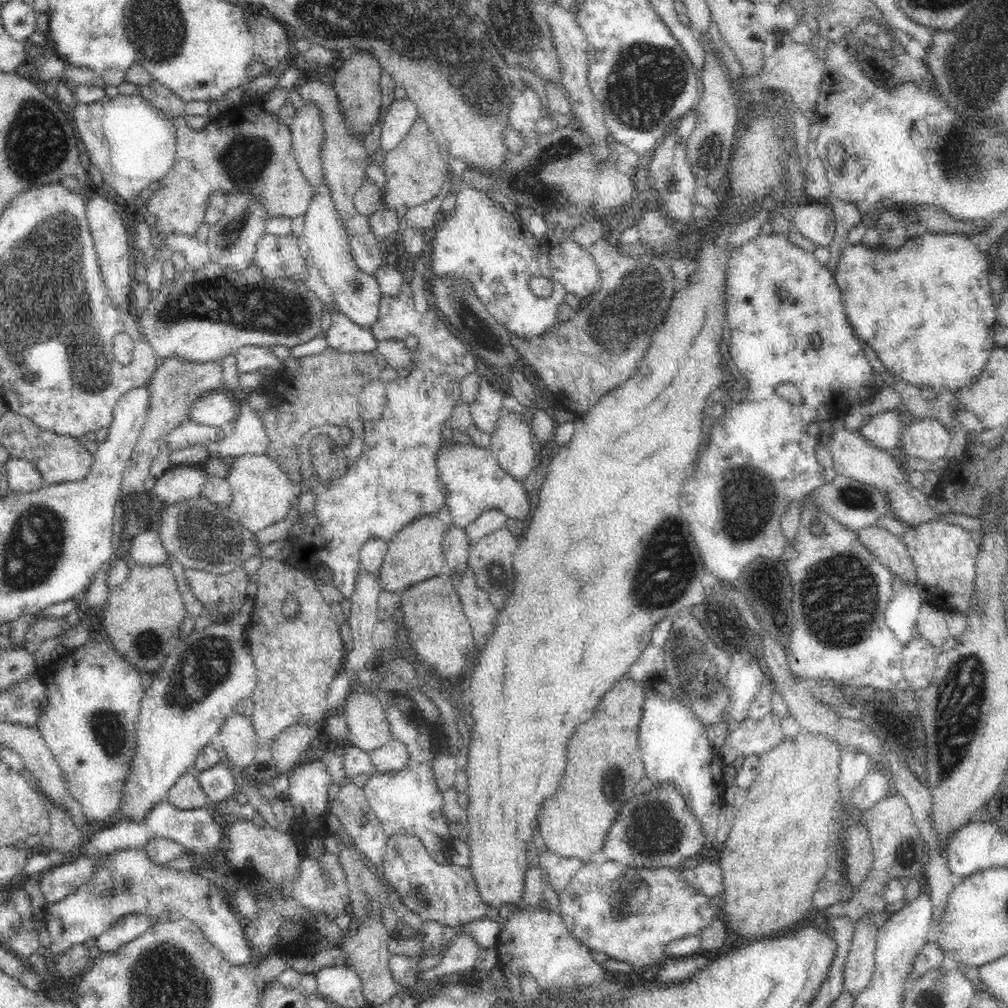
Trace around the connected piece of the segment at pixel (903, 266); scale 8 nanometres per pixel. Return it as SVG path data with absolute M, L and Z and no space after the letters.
M926 232L922 236L910 238L904 246L898 250L885 250L881 246L878 249L867 248L862 244L857 246L850 244L837 260L835 268L835 281L841 290L844 310L849 325L854 329L854 334L858 339L864 340L876 354L884 365L884 368L896 378L904 380L917 387L930 386L936 392L953 392L958 388L971 386L977 376L982 372L988 362L992 349L995 347L994 327L996 322L996 306L992 303L990 284L988 283L989 269L991 262L984 256L976 244L974 238L963 234L950 234L945 232Z

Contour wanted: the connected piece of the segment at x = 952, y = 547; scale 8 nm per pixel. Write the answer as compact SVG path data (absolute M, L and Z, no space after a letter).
M942 520L926 521L916 526L906 526L906 532L898 538L908 547L908 553L916 565L918 588L921 592L934 588L938 604L946 602L952 612L966 616L970 611L980 615L984 610L985 596L979 591L975 594L975 562L980 554L978 544L972 533L960 525Z

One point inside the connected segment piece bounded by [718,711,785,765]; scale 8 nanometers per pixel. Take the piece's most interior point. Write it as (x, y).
(759, 736)

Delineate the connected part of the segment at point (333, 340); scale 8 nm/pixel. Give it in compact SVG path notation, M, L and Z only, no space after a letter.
M342 313L331 316L330 328L324 332L324 342L330 349L345 353L371 353L377 342L370 329L354 324Z

